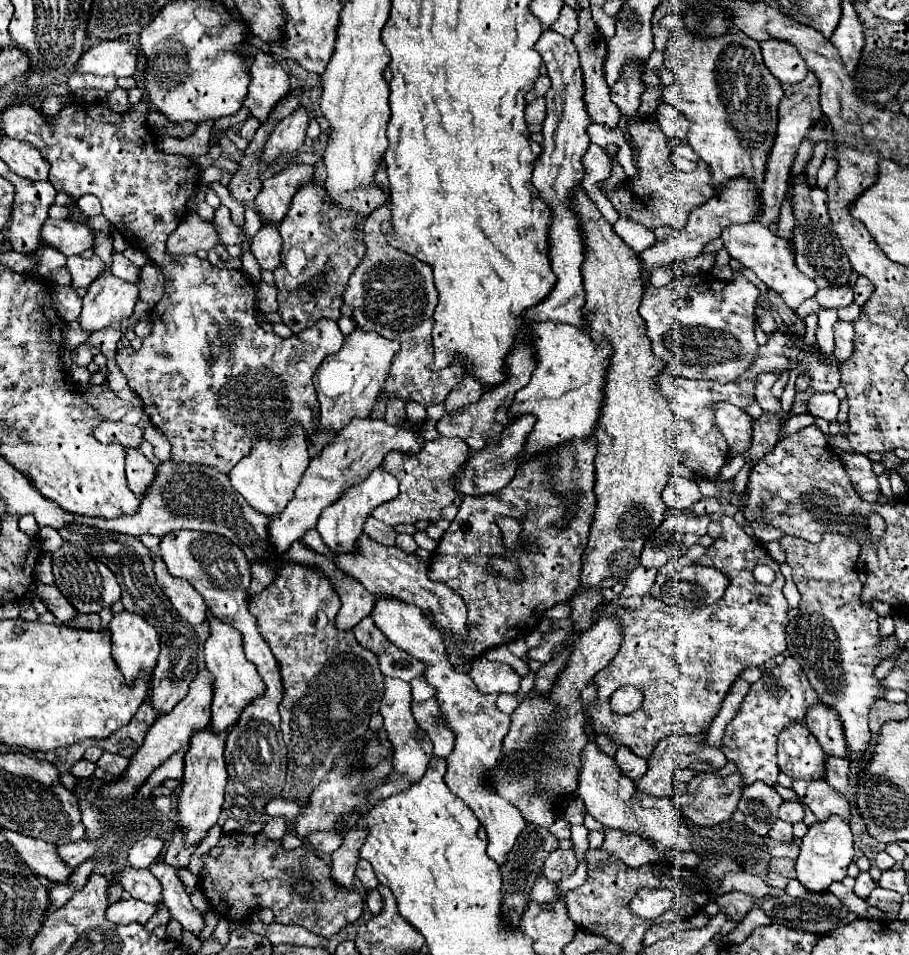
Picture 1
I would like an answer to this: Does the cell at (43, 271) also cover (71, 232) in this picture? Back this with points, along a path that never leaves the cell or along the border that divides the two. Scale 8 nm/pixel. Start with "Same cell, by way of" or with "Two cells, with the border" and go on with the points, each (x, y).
Two cells, with the border (41, 240), (45, 241), (45, 244), (48, 244), (53, 248), (59, 249), (67, 258)

